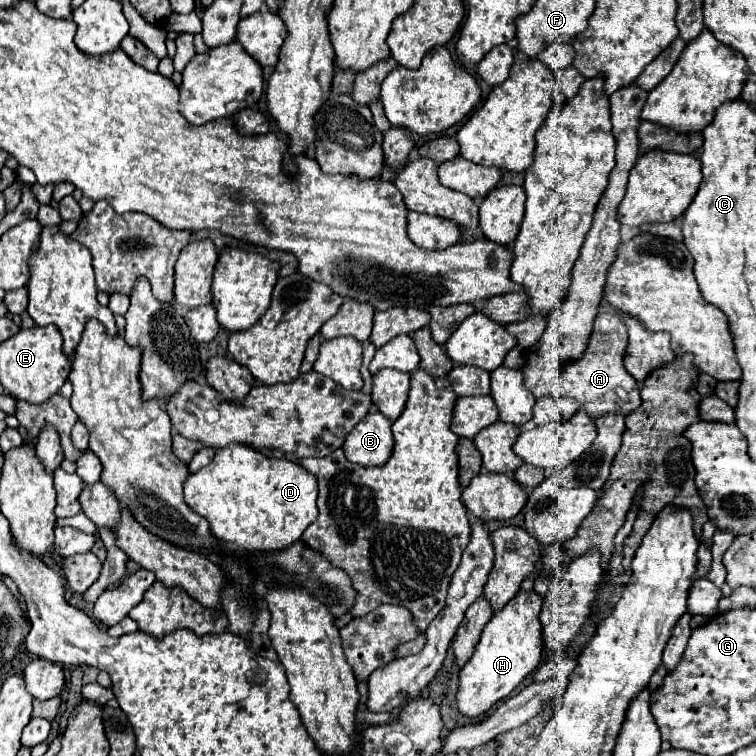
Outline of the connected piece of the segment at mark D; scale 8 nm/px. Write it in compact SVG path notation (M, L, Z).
M230 444L216 450L214 460L206 468L190 474L184 482L184 502L188 508L208 520L210 534L218 540L222 552L240 558L262 552L280 552L298 542L304 528L308 528L310 522L314 522L314 516L318 516L316 498L318 484L300 464L290 460L270 460L242 444Z

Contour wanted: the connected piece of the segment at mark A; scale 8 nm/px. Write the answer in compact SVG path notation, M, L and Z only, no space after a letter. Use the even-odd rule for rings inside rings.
M614 310L600 312L596 316L594 330L590 334L590 342L588 342L588 350L586 350L586 352L594 352L594 356L592 358L584 356L576 364L568 364L564 368L562 378L558 380L558 384L554 384L552 396L544 396L544 398L536 400L534 418L532 418L534 424L556 422L556 420L560 420L560 414L562 414L562 420L570 420L582 408L588 412L590 418L598 418L598 416L604 416L610 412L626 416L632 410L636 410L640 404L638 382L624 368L626 348L628 348L628 330L626 330L624 322L620 320L618 312L614 312ZM552 398L556 400L558 408Z

